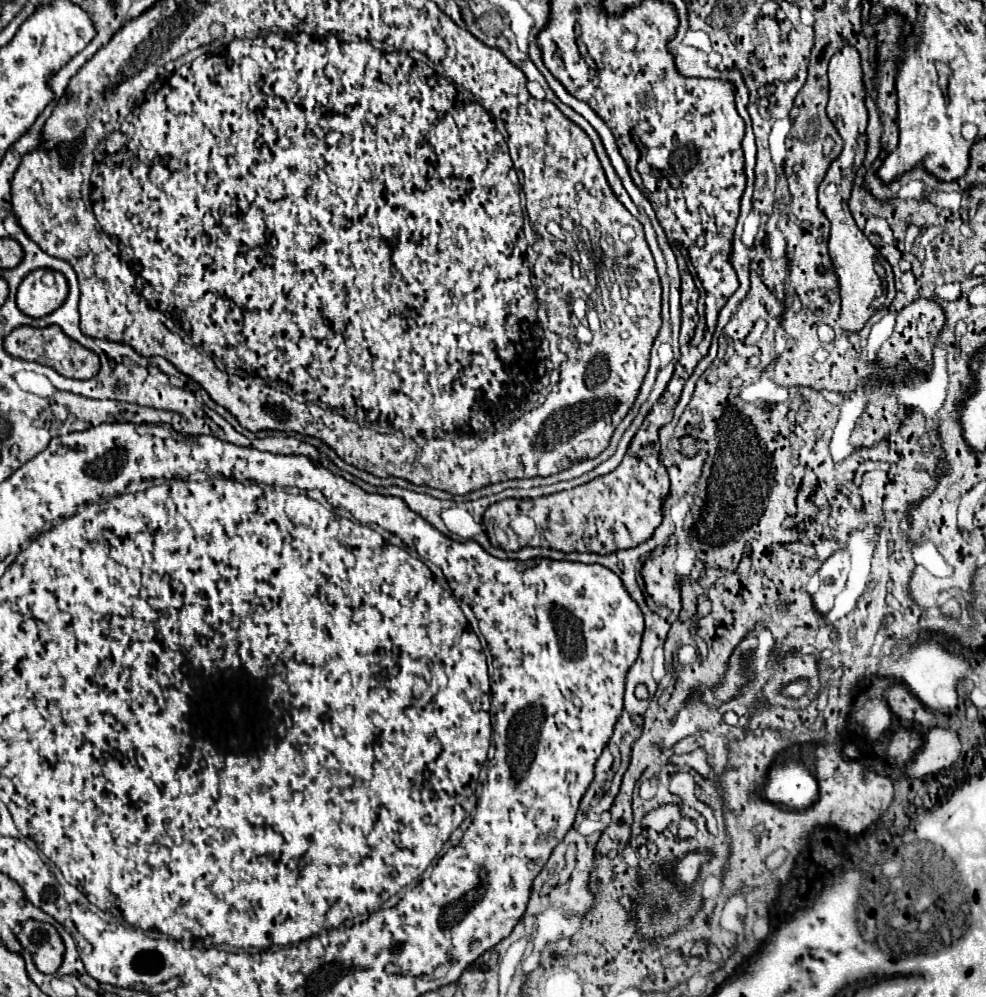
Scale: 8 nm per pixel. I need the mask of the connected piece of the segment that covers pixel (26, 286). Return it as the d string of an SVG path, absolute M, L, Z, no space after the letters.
M34 270L30 272L16 294L16 304L20 312L32 318L42 318L54 312L68 296L68 282L60 272Z

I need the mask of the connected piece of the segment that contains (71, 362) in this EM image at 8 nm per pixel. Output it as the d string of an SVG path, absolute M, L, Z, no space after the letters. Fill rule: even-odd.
M20 326L12 330L4 338L4 350L20 360L32 360L38 364L52 366L58 374L66 378L78 378L78 380L88 380L98 374L100 370L100 360L94 352L86 350L84 346L76 344L72 338L68 338L60 326L46 326L46 328L32 328L32 326Z

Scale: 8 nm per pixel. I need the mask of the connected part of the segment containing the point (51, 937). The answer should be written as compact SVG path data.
M26 920L18 940L30 952L36 968L44 974L56 974L64 956L64 942L58 930L48 922Z

